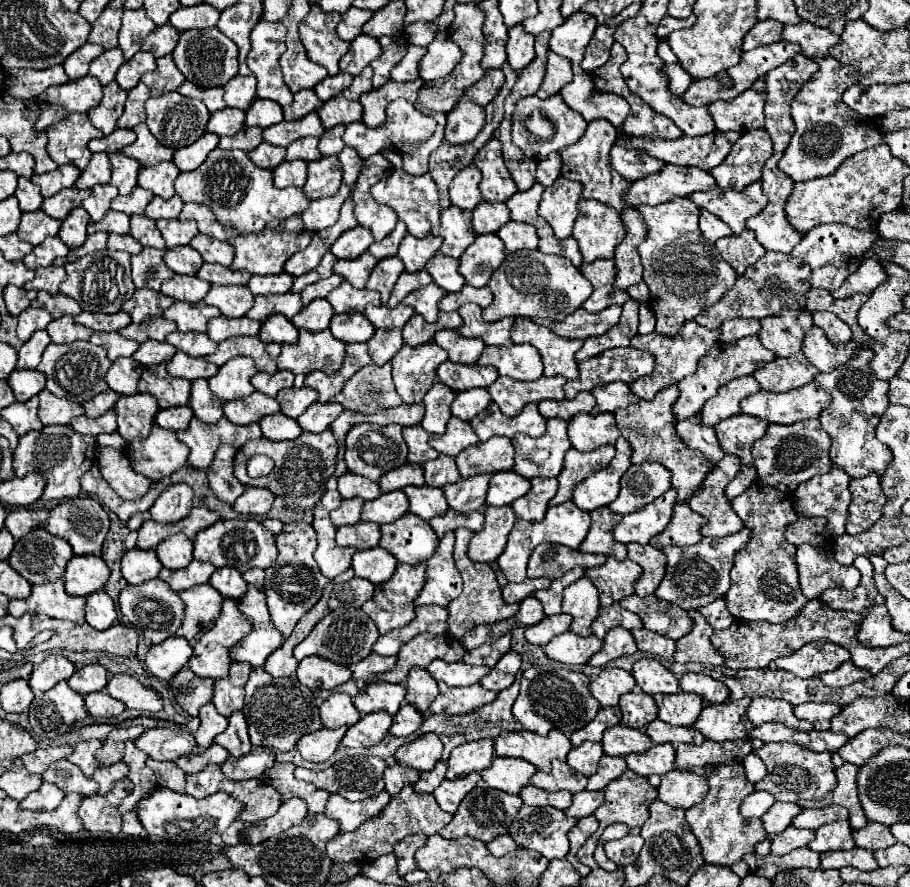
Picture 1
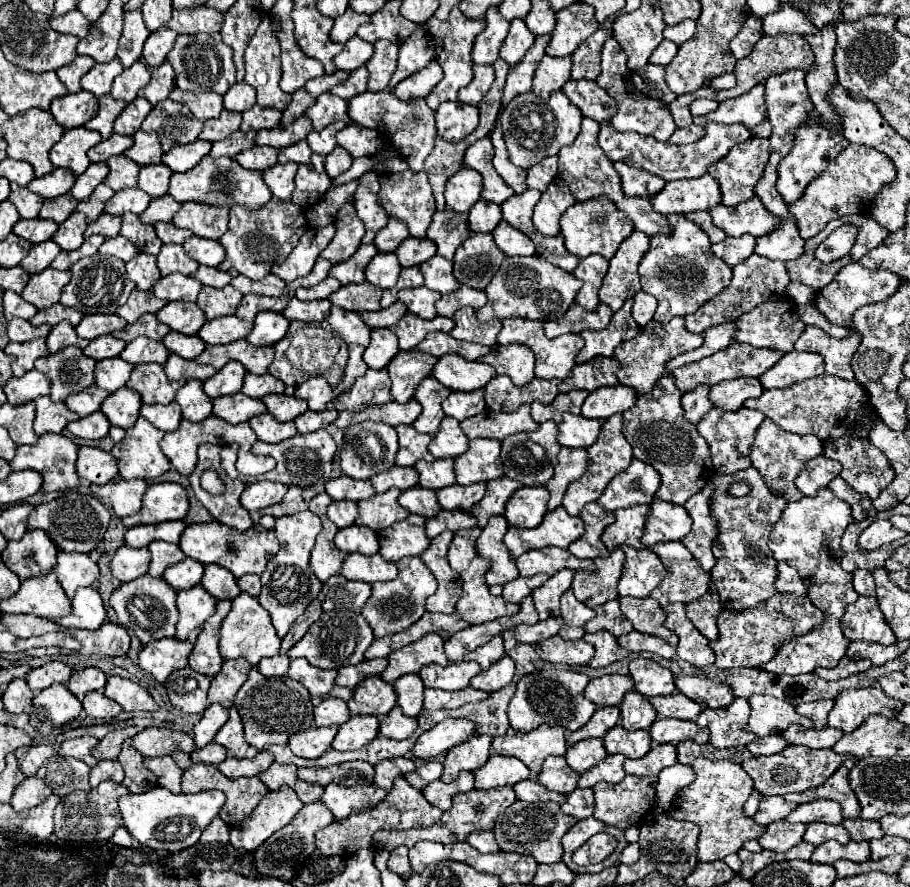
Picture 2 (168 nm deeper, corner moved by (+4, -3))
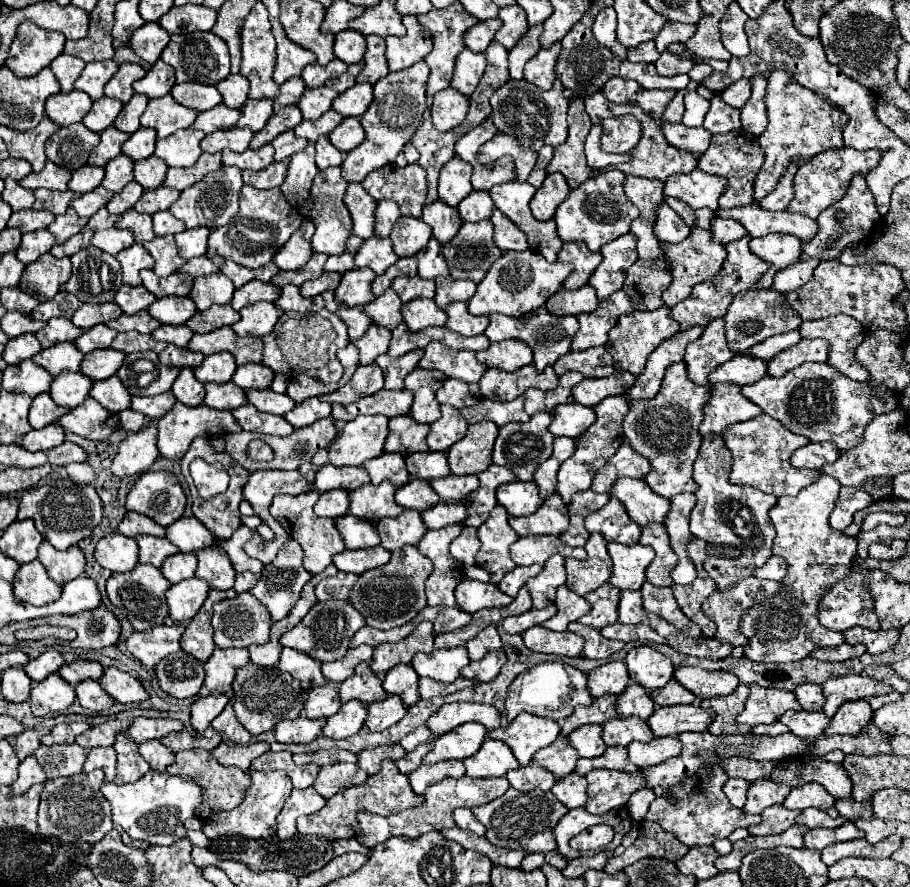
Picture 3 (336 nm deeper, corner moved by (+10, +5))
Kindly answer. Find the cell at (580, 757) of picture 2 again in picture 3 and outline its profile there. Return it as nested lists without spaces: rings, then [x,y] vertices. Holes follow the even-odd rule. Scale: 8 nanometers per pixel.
[[[585,726],[569,734],[571,746],[577,750],[579,758],[597,758],[605,752],[605,742],[601,738],[601,726]]]

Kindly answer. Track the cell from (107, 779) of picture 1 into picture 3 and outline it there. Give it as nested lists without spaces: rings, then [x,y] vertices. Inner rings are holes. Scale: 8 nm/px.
[[[95,748],[95,750],[89,750],[83,770],[85,772],[93,772],[97,768],[101,768],[105,772],[105,780],[109,780],[109,782],[115,780],[117,760],[115,760],[115,750],[113,748]]]

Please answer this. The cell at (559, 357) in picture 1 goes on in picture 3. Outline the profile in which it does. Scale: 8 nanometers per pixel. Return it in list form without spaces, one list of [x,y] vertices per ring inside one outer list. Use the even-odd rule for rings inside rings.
[[[545,306],[525,314],[521,318],[511,318],[511,316],[505,316],[505,314],[491,314],[489,320],[491,320],[491,324],[485,330],[485,336],[491,342],[501,342],[501,340],[507,340],[507,338],[525,340],[529,344],[529,348],[533,350],[533,356],[535,356],[533,366],[537,368],[537,372],[543,372],[543,368],[547,368],[547,366],[553,366],[559,356],[567,354],[571,350],[571,338],[577,332],[577,318],[575,316],[557,318],[557,316],[549,314]]]

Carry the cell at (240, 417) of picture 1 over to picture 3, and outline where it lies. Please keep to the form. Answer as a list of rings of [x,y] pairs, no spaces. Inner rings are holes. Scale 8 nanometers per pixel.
[[[233,382],[225,384],[205,384],[205,404],[215,410],[235,410],[247,404],[245,390],[237,388]]]

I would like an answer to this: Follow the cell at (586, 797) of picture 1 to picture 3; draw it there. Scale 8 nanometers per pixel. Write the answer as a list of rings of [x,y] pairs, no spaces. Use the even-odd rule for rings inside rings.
[[[575,772],[565,776],[565,780],[559,780],[551,792],[567,808],[579,808],[587,804],[587,780]]]

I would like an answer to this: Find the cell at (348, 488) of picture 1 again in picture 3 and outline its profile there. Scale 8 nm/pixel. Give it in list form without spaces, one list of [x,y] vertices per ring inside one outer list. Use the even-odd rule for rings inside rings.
[[[327,464],[315,474],[315,486],[321,492],[329,492],[329,490],[335,490],[335,488],[351,492],[351,490],[357,490],[365,484],[369,484],[369,474],[361,466],[357,466],[357,468],[355,466],[337,468],[333,464]]]

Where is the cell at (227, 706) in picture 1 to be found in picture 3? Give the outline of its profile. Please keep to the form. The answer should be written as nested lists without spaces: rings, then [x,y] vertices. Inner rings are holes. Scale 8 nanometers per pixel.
[[[215,648],[213,656],[205,662],[205,686],[211,692],[225,694],[231,690],[231,682],[235,678],[237,668],[249,662],[247,650],[221,650]]]

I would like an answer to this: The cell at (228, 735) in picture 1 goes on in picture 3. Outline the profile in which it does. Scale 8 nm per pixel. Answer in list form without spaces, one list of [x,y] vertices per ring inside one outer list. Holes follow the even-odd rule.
[[[229,702],[225,706],[225,712],[221,712],[221,716],[217,716],[217,720],[213,720],[211,726],[219,734],[223,734],[227,740],[231,740],[233,744],[247,744],[251,740],[251,734],[239,724],[239,720],[233,712],[233,702]]]

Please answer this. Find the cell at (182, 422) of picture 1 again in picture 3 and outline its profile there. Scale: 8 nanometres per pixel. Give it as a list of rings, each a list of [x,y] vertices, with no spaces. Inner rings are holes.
[[[169,390],[169,392],[165,392],[165,394],[151,396],[151,398],[133,398],[131,402],[133,402],[131,410],[141,412],[141,414],[145,414],[147,418],[159,420],[159,418],[163,418],[163,416],[175,406],[177,400],[175,400],[173,392]]]

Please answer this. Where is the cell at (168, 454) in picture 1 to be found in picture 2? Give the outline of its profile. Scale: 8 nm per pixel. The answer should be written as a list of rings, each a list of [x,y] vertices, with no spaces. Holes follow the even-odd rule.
[[[139,418],[135,426],[127,430],[127,436],[111,450],[123,480],[153,480],[171,468],[159,448],[163,436],[165,432],[151,426],[145,418]]]

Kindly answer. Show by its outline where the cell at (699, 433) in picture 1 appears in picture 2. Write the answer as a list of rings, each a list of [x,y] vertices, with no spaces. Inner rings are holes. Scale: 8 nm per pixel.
[[[699,384],[699,388],[695,388],[695,392],[683,394],[681,404],[685,408],[685,418],[689,422],[697,424],[703,418],[703,414],[707,414],[713,408],[713,404],[709,400],[709,388],[707,388],[707,384]]]

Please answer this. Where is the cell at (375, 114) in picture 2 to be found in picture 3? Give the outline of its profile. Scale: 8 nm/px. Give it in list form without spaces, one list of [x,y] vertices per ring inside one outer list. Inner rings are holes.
[[[355,84],[333,100],[333,110],[344,118],[360,117],[373,100],[373,84]]]

